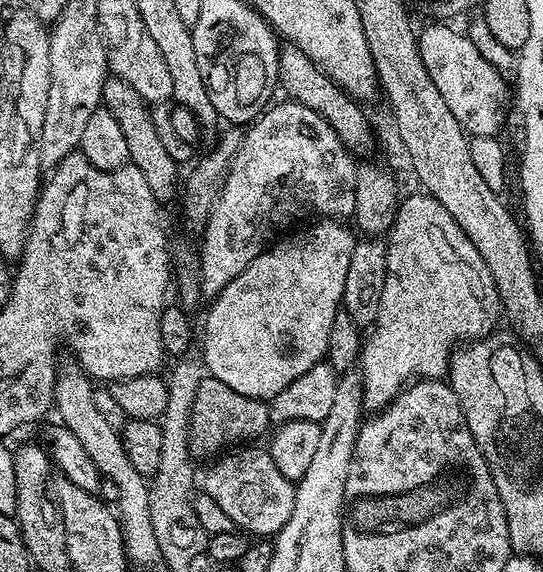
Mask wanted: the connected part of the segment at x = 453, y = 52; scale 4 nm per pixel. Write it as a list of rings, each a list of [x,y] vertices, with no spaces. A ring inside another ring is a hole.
[[[431,22],[431,27],[421,28],[418,35],[418,48],[420,57],[424,61],[424,69],[428,69],[428,77],[432,77],[432,85],[440,89],[440,97],[444,97],[448,109],[452,109],[452,117],[460,121],[467,133],[471,136],[494,135],[494,111],[490,108],[490,95],[482,91],[478,83],[462,83],[462,54],[470,47],[469,34],[457,35],[453,26],[445,22]]]

